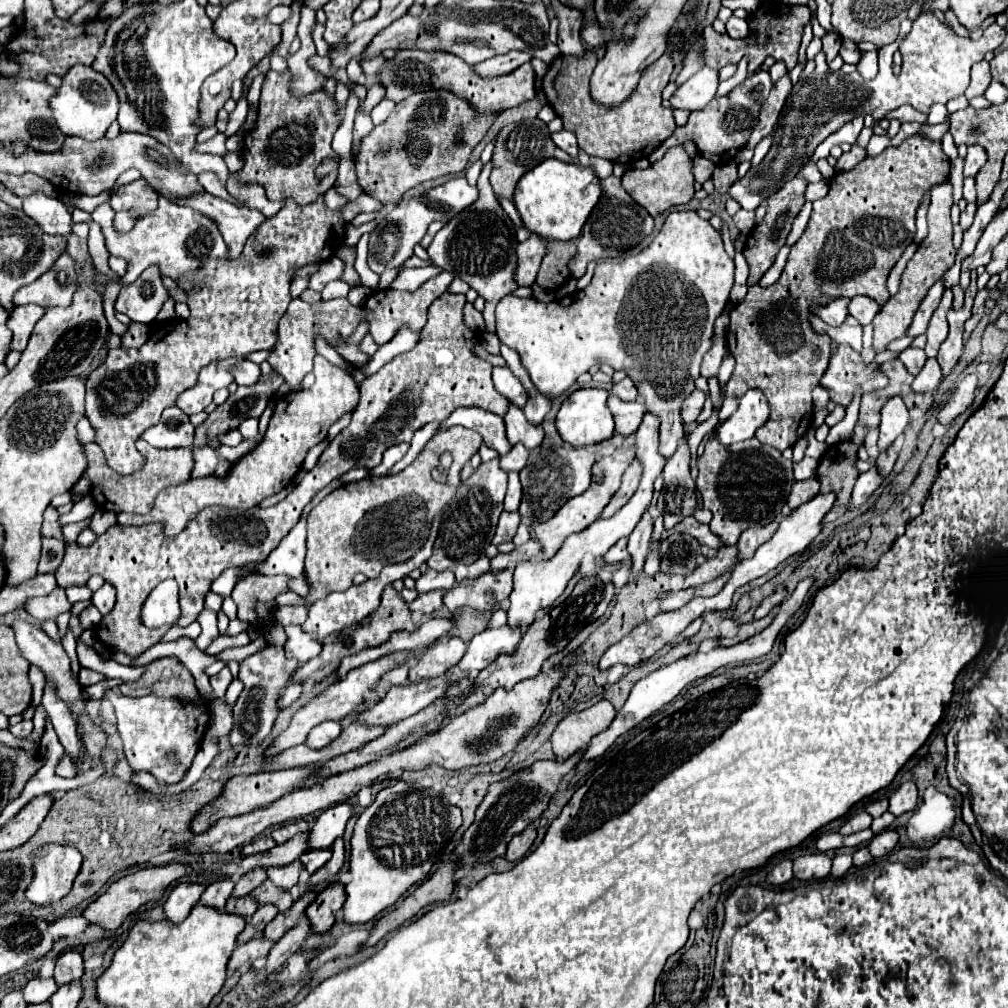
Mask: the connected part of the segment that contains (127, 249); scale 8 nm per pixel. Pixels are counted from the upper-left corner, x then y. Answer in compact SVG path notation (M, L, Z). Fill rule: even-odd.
M112 188L109 191L109 198L107 201L103 201L93 213L93 221L99 223L103 227L103 233L107 237L107 249L111 255L117 255L117 257L123 257L127 261L127 273L115 283L109 283L105 293L103 293L103 306L105 317L109 324L111 333L122 336L128 325L120 323L115 318L114 304L121 291L121 287L133 283L149 265L159 265L161 267L161 275L169 275L173 281L179 279L185 271L191 271L195 267L199 267L201 263L205 263L207 259L217 259L217 257L225 257L227 253L227 247L225 247L225 241L223 241L223 235L217 227L217 223L213 219L209 219L207 215L201 215L189 207L179 207L167 199L159 199L159 207L157 211L145 215L143 219L137 221L137 225L125 233L125 235L119 235L111 225L115 212L111 208L110 198L114 194L116 188Z

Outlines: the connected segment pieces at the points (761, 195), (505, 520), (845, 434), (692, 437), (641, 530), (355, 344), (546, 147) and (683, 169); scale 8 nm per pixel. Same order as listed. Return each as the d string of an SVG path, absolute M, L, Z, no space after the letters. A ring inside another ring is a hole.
M923 13L921 19L917 19L915 23L905 19L900 23L896 41L883 46L879 51L879 71L877 77L871 81L863 79L857 71L853 71L851 75L831 71L823 61L823 53L817 55L815 71L809 77L799 79L785 101L785 107L773 131L773 145L769 153L757 167L751 167L745 177L737 179L731 185L731 199L735 199L743 209L755 211L761 201L779 191L787 179L797 177L801 165L811 159L815 147L823 143L823 139L827 139L831 133L839 131L853 115L865 117L869 113L875 121L881 121L889 111L897 109L903 103L913 105L921 113L929 113L931 105L947 103L949 99L963 95L969 87L971 65L981 61L987 51L995 51L1003 43L1005 35L1007 31L993 23L983 31L983 37L979 41L973 41L955 35L933 13ZM898 48L903 53L903 65L901 73L895 79L893 55Z
M503 511L501 513L501 519L499 519L499 525L497 525L497 533L493 537L493 545L499 545L499 543L507 543L513 539L517 527L521 523L521 515L519 511Z
M857 393L855 399L853 399L853 403L851 403L851 407L847 409L845 419L829 431L827 445L835 445L837 441L845 441L845 439L851 439L851 437L853 437L853 429L855 429L857 415L859 415L859 399L861 399L861 395Z
M713 412L711 417L696 426L691 427L689 434L687 435L687 443L691 452L691 476L694 480L698 477L698 468L697 468L697 449L700 445L702 439L706 434L713 432L715 426L719 423L719 417L717 412Z
M643 515L633 533L629 535L629 553L631 553L631 563L633 571L641 571L643 563L649 553L649 543L651 543L651 531L653 531L653 519L651 515Z
M361 321L359 327L355 329L355 333L353 333L351 337L347 337L347 339L337 339L337 341L333 343L333 347L339 349L339 355L341 355L347 363L351 363L351 365L355 365L355 367L363 367L363 365L367 365L369 359L371 359L367 353L359 351L359 343L361 343L363 337L367 335L367 331L369 331L369 323L367 323L367 321Z
M523 119L523 121L515 121L515 123L505 125L499 131L497 145L495 145L495 153L493 153L491 185L493 185L495 193L497 195L503 195L507 199L513 199L513 191L515 191L515 185L521 179L521 175L525 175L527 171L531 171L543 159L549 159L549 157L555 157L559 161L573 163L573 159L551 141L549 129L547 129L547 125L541 119Z
M673 147L665 153L665 157L651 165L649 169L629 169L621 177L623 189L641 205L649 211L651 217L667 211L669 207L675 205L685 205L693 199L693 173L691 173L691 157L683 151L683 147Z

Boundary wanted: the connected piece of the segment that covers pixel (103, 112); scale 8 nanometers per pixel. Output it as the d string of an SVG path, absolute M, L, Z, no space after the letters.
M73 65L63 77L61 89L57 89L51 99L51 111L57 119L57 127L69 137L81 137L85 141L97 141L105 135L107 127L117 119L119 99L105 75L97 73L93 67Z

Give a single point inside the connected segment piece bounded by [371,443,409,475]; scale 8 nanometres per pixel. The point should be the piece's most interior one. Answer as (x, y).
(393, 454)

